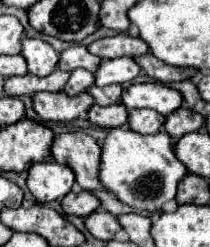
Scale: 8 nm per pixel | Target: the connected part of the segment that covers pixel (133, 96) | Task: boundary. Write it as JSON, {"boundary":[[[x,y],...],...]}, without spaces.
{"boundary":[[[139,83],[139,85],[131,85],[123,91],[121,103],[127,109],[147,107],[161,115],[169,115],[181,107],[183,95],[163,83]]]}

